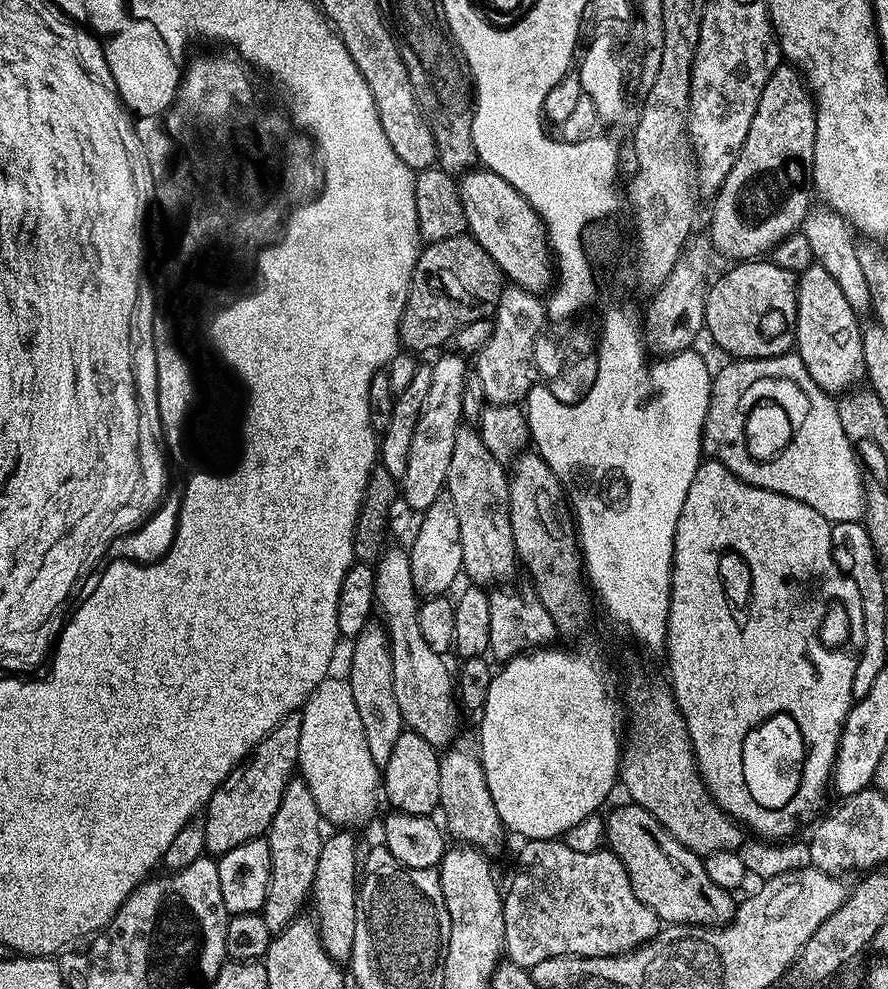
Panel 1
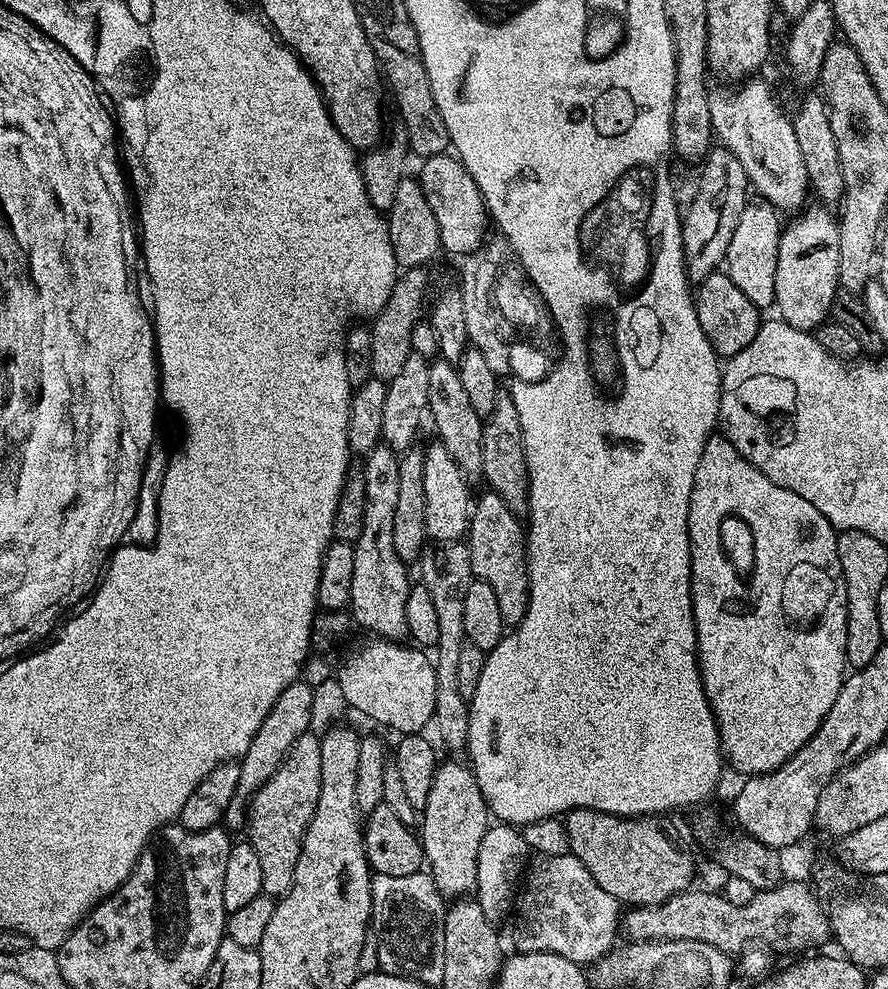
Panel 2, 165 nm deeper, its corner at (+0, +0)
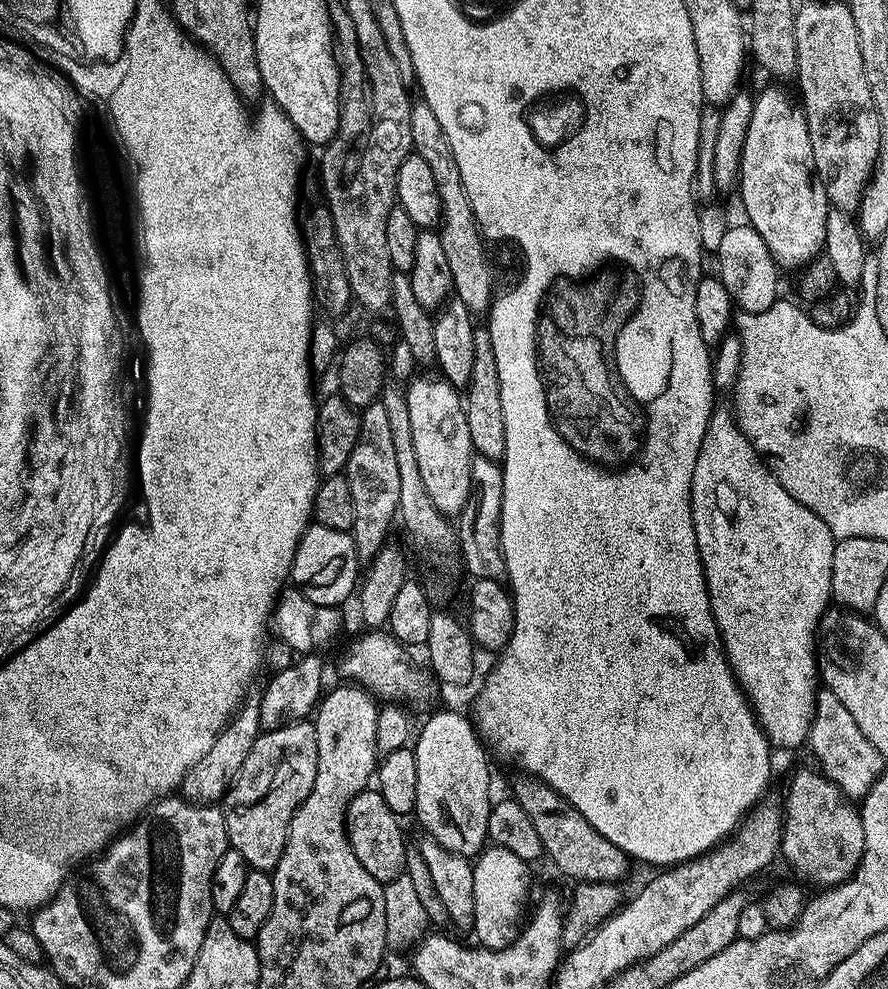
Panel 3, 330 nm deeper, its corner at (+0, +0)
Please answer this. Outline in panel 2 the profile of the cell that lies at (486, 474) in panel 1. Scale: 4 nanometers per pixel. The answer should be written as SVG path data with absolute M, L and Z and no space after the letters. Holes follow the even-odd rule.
M439 358L433 359L428 369L430 370L430 394L427 415L440 427L439 443L444 444L446 450L450 450L450 456L456 460L466 477L479 477L482 473L484 420L470 403L470 398L462 386L460 369L457 365Z

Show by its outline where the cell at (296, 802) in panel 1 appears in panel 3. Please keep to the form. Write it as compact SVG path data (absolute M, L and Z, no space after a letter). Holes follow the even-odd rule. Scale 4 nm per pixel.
M311 719L295 720L281 728L261 731L246 762L222 801L231 851L242 854L249 869L271 873L282 858L290 822L304 799L314 790L318 770L318 738Z

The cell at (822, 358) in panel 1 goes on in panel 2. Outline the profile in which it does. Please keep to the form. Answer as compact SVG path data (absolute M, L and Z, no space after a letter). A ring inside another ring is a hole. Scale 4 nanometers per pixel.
M809 207L807 211L800 214L805 214L805 216L798 217L796 224L790 225L789 228L787 225L781 231L780 241L778 242L777 273L774 277L774 294L776 296L774 308L780 311L777 312L779 319L803 332L812 332L829 319L832 303L840 288L840 271L838 270L838 238L840 237L840 229L838 220L833 213L832 216L828 213L831 211L827 207L819 207L812 209Z

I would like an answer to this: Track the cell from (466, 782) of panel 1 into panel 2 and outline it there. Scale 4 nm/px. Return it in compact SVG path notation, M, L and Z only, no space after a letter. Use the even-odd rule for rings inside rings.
M464 542L437 543L429 547L418 561L420 568L419 583L430 590L430 598L434 602L438 617L438 642L434 649L434 663L437 676L437 694L434 701L434 727L440 731L439 743L448 748L467 749L468 735L470 734L470 710L466 698L462 698L458 690L458 657L464 639L462 617L466 590L470 590L473 582L472 567L468 545Z

